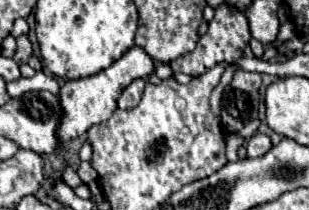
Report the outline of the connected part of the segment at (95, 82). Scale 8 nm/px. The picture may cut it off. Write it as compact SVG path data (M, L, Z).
M131 47L121 59L117 59L109 69L91 75L91 77L83 77L83 79L75 79L75 81L65 81L61 91L59 91L59 99L61 99L61 127L57 127L57 139L61 139L63 143L83 135L91 125L103 123L105 119L109 119L109 115L113 115L113 111L117 109L117 99L121 95L121 91L139 77L149 77L153 73L153 59L141 49L141 47Z

